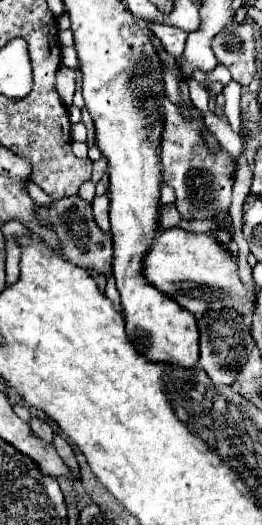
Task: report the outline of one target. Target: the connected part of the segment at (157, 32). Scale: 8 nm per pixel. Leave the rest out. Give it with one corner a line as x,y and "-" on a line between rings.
146,23
148,29
154,33
154,37
160,41
162,49
166,53
170,53
172,57
180,57
182,51
184,51
184,43
186,43
186,33
178,27
172,27
172,25
164,25
164,23

